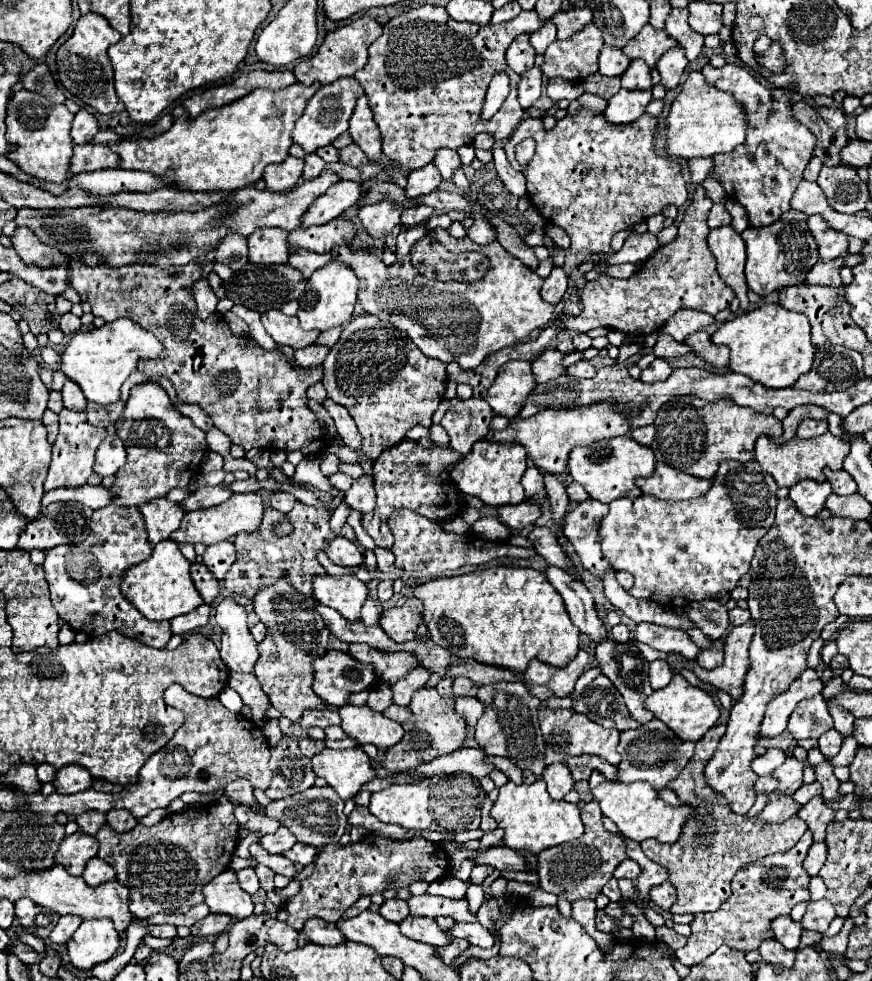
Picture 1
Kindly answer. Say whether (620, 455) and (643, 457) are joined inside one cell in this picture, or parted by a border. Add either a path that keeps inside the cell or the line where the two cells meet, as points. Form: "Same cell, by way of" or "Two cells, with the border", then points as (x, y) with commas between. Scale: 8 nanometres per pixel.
Same cell, by way of (632, 457)

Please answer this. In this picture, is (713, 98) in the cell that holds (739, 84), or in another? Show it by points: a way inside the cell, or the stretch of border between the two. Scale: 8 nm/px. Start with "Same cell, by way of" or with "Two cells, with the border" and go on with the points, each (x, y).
Two cells, with the border (701, 71), (709, 84), (716, 86), (718, 89), (732, 92), (736, 101), (739, 101), (744, 106), (748, 116), (747, 137), (746, 142), (739, 147)

